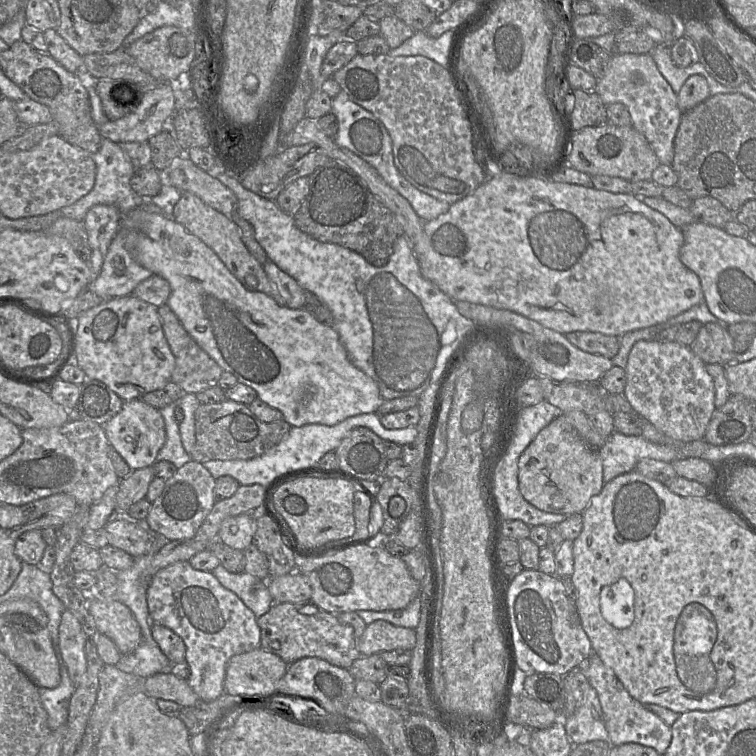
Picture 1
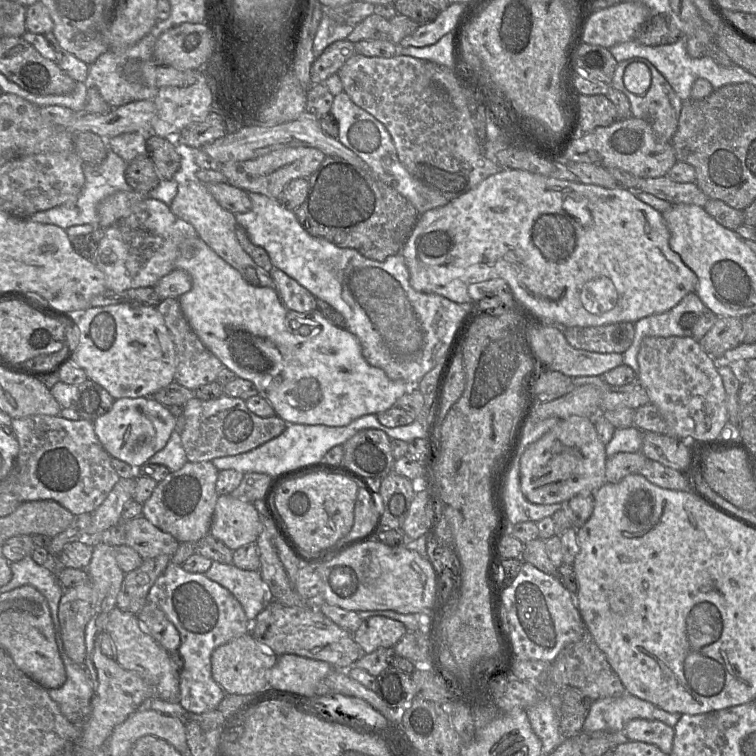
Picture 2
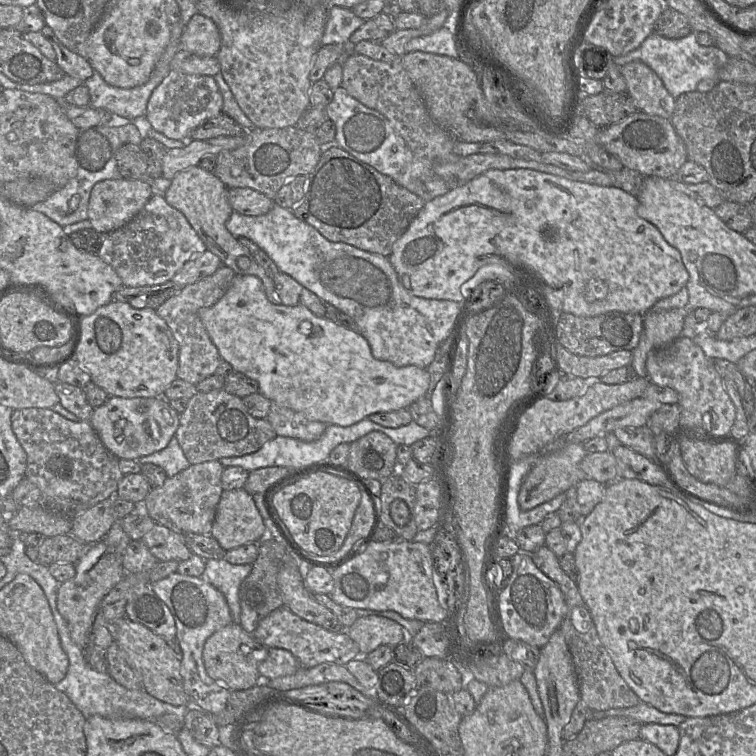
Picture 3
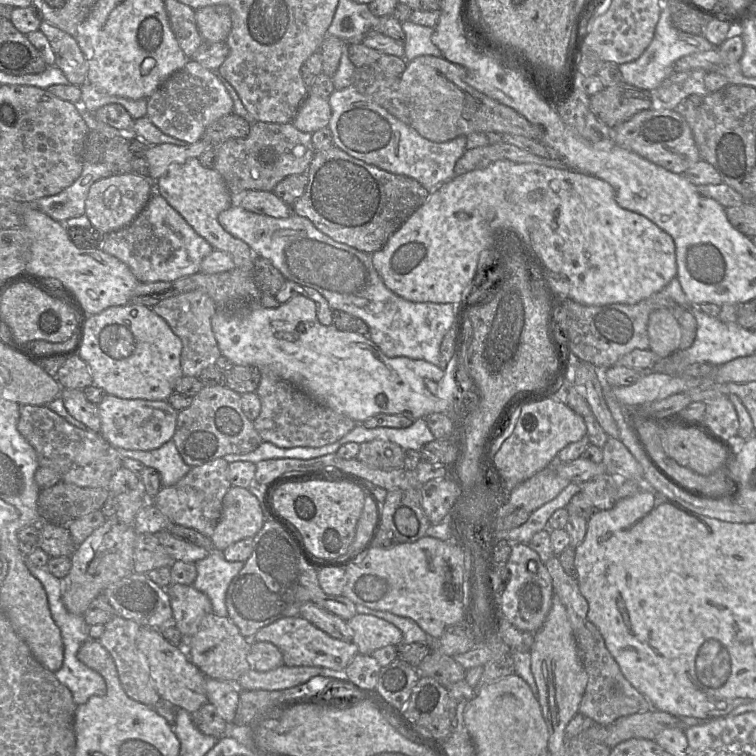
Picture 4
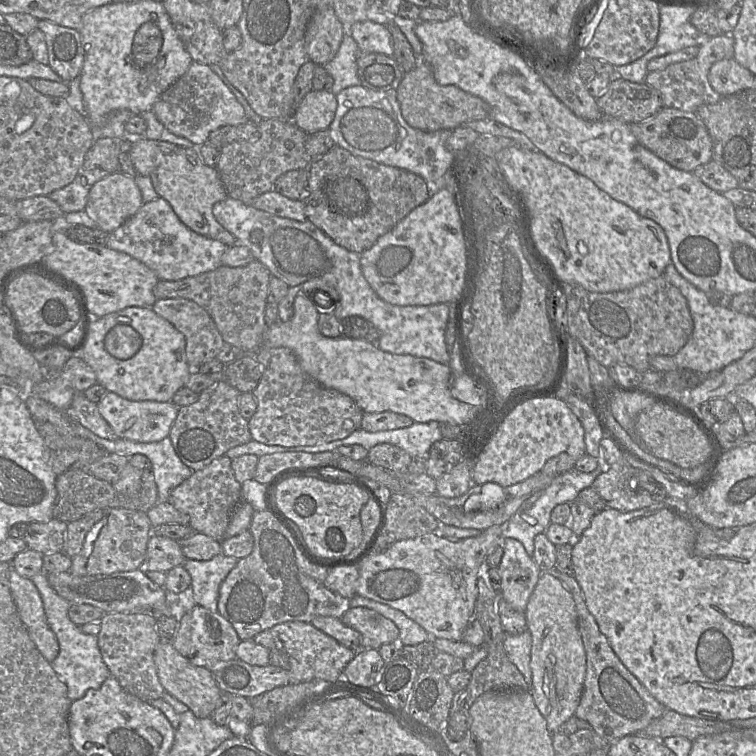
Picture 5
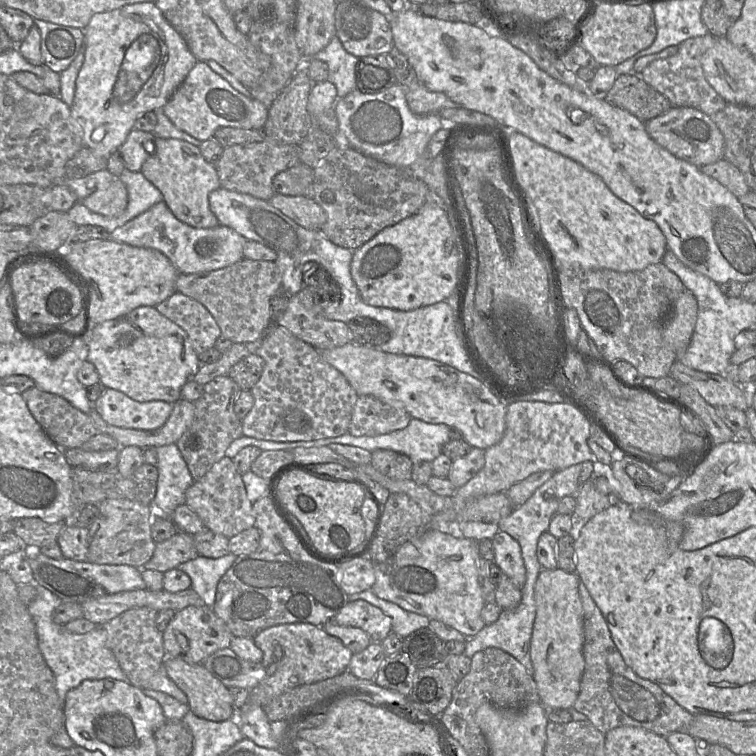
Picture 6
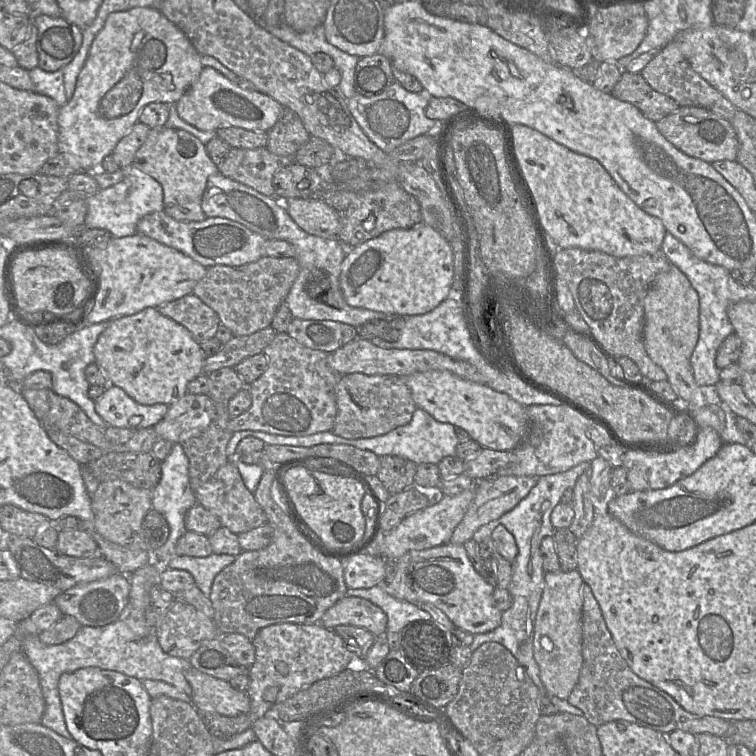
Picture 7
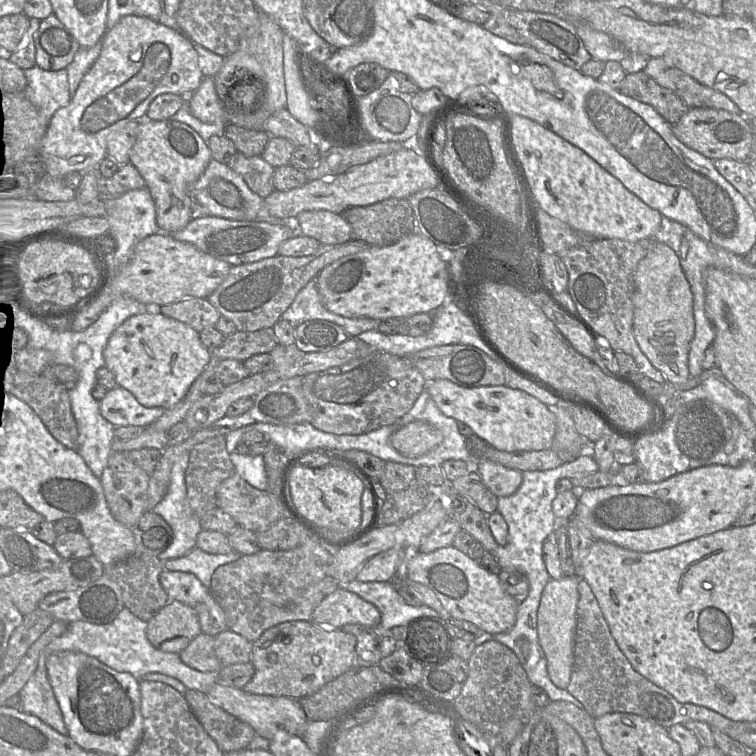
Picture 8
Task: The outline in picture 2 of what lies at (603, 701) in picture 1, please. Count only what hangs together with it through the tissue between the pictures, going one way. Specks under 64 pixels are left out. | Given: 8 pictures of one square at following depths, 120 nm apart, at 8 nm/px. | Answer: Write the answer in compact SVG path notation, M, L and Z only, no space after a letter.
M633 719L621 734L624 740L654 744L668 755L672 751L674 728L659 720Z

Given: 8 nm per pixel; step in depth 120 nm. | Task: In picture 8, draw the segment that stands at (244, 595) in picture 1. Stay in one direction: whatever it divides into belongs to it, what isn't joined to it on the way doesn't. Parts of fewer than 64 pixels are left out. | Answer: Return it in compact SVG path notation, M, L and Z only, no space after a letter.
M195 547L183 557L168 559L163 562L164 570L190 572L194 574L202 584L210 589L211 578L214 571L221 565L231 563L242 555L236 551L229 554L210 554Z

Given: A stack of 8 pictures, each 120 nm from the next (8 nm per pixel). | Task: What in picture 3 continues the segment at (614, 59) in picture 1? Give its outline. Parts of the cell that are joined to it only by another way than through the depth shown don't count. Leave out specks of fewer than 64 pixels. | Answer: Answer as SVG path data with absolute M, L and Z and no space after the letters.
M640 61L620 68L627 86L627 94L638 111L670 119L676 99L665 88L659 76Z

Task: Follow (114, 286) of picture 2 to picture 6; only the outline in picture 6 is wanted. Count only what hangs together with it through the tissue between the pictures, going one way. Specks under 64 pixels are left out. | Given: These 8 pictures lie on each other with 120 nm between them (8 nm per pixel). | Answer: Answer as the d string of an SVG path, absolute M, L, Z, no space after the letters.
M161 201L116 228L109 238L135 247L152 248L163 253L179 274L209 272L232 265L244 258L243 247L247 239L234 229L218 225L213 228L194 228L179 221Z

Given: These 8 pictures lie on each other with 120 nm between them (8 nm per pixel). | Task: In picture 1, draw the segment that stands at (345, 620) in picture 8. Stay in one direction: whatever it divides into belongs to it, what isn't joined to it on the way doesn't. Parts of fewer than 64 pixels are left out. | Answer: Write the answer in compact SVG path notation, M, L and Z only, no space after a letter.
M375 620L366 625L357 639L361 655L371 655L386 650L413 650L416 644L415 629L393 625L386 620Z

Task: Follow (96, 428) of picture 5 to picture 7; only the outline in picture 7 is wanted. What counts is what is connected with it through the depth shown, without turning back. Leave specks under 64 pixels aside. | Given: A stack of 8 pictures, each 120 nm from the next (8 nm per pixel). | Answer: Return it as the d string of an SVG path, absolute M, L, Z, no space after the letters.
M185 394L177 402L171 404L165 417L153 428L160 439L183 444L192 437L203 433L215 417L215 406L208 395Z

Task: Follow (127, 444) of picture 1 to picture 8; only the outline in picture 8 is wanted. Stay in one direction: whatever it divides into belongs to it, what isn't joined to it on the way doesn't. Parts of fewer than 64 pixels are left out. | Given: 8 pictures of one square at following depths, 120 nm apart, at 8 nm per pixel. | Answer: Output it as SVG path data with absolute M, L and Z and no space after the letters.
M121 386L109 390L106 396L100 401L101 415L115 427L139 426L146 428L159 419L165 411L166 409L162 407L145 407L141 405L131 392Z

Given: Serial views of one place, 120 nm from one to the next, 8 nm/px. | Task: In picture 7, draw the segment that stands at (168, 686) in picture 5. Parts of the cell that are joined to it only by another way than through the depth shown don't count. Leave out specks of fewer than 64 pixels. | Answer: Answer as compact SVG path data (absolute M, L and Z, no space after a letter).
M192 666L184 675L192 688L191 702L198 711L213 711L223 716L237 716L249 711L247 692L236 690L229 681L210 676Z

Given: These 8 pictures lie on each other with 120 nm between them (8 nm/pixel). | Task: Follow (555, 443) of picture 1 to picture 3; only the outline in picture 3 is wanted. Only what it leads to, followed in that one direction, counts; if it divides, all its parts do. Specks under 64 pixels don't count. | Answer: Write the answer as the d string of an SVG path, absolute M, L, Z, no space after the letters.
M569 440L562 449L550 452L536 462L525 478L518 495L521 510L528 511L550 501L559 494L565 493L577 482L586 479L585 473L580 468L581 461L588 454L583 444Z

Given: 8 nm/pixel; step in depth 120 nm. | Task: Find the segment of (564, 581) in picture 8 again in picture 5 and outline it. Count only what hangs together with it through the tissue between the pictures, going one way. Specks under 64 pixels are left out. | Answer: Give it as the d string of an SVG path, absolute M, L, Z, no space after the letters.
M542 572L527 603L527 630L532 637L530 693L536 707L547 721L551 734L575 714L580 703L586 675L586 652L578 630L572 594L551 572Z

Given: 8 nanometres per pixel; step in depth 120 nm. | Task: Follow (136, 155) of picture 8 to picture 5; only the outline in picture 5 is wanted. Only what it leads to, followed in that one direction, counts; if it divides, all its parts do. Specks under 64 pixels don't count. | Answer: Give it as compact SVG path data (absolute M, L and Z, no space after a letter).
M179 147L165 155L149 177L157 194L170 204L180 221L189 229L220 241L228 247L240 244L213 215L214 204L226 199L228 195L216 167L209 167L202 161L199 147L198 149Z

